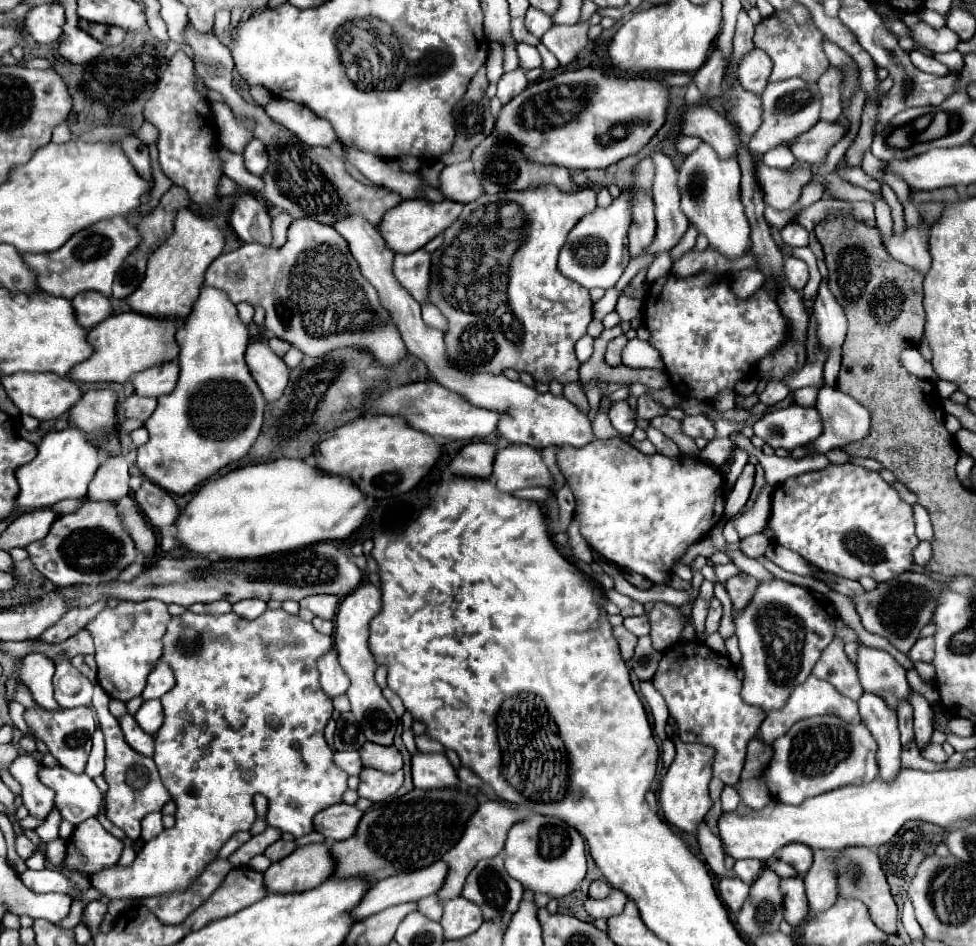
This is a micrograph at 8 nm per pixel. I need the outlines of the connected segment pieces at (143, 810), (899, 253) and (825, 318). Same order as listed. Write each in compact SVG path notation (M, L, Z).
M95 685L95 695L93 695L93 707L97 711L97 719L99 719L99 727L105 733L105 771L103 777L109 785L107 793L105 793L105 803L107 803L107 817L111 823L115 823L119 829L125 831L127 837L131 837L133 841L139 839L139 831L141 831L141 819L147 813L153 811L161 811L165 803L171 801L169 791L165 789L165 785L161 783L157 765L153 759L137 753L135 749L131 749L127 745L127 741L123 739L119 721L109 713L109 695Z
M921 225L921 229L905 229L903 235L891 235L891 237L889 237L889 243L885 245L885 249L887 249L897 261L901 261L901 263L909 265L911 269L919 271L921 275L925 275L925 273L929 271L929 267L931 267L931 255L929 255L929 251L927 251L927 241L925 241L927 233L929 233L929 227L927 227L927 225Z
M825 281L819 287L813 315L817 321L817 339L829 353L823 369L824 382L833 387L841 367L841 345L847 333L847 317Z

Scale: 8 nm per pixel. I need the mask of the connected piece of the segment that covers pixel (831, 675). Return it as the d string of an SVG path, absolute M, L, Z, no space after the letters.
M835 637L829 643L829 647L825 647L821 659L813 667L813 675L823 681L829 681L841 695L853 701L857 701L863 693L863 687L857 677L857 669L843 651L841 637Z

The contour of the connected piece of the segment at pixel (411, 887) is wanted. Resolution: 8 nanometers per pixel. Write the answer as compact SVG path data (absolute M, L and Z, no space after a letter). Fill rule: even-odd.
M435 861L433 865L425 869L417 869L413 873L399 873L399 875L381 879L367 891L367 895L357 905L353 915L361 921L391 905L419 901L423 897L429 897L443 887L445 877L447 877L447 863Z

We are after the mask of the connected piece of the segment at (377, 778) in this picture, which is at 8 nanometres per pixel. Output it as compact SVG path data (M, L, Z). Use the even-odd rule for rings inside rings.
M363 767L359 773L359 797L365 797L373 803L379 803L383 799L387 799L389 795L393 795L401 785L403 785L403 771L395 771L395 773L383 773L383 771L375 771L371 767Z

